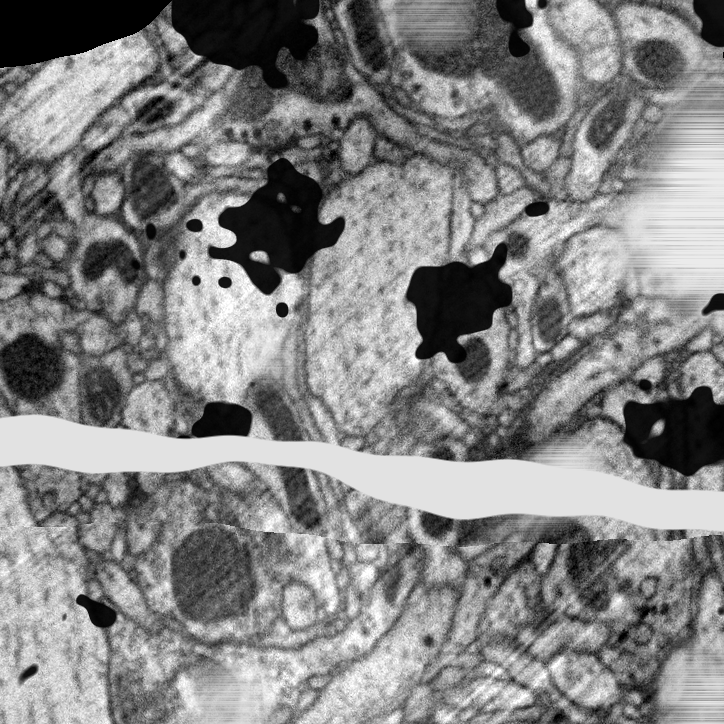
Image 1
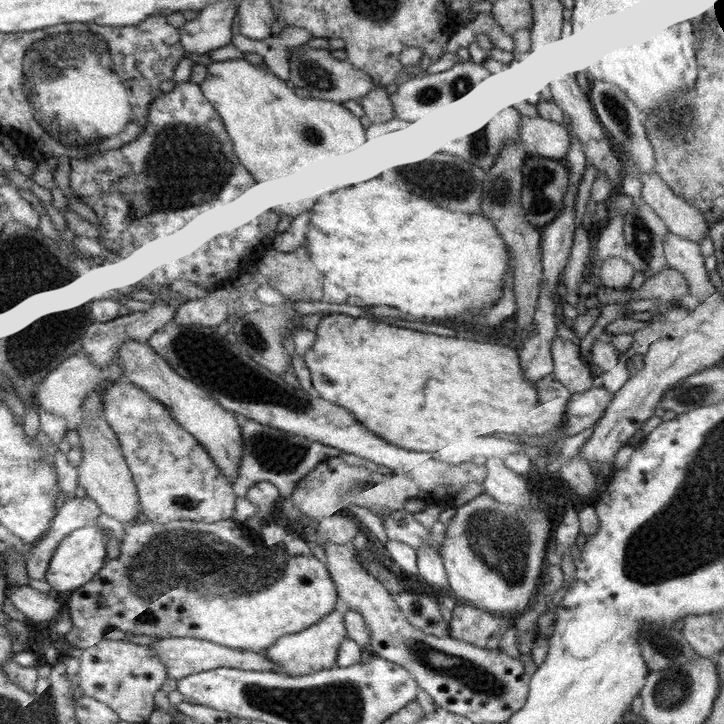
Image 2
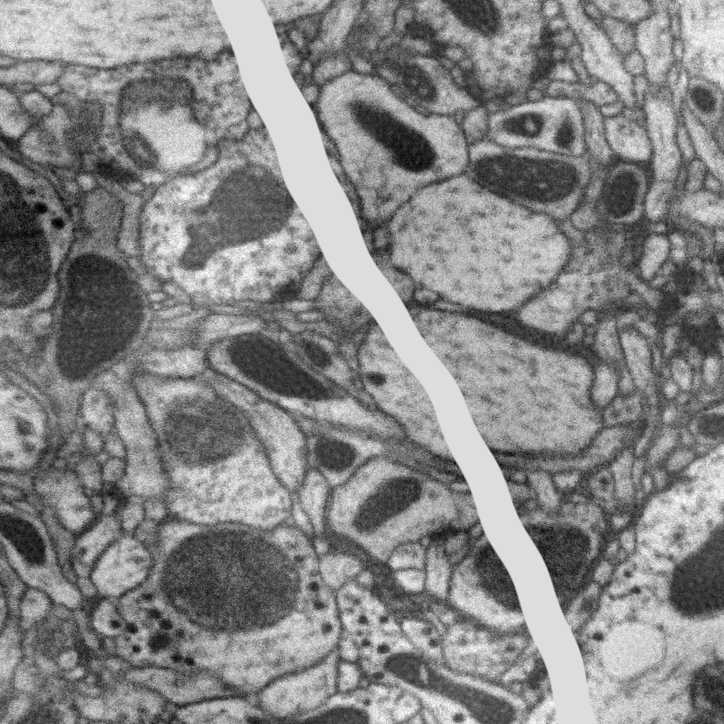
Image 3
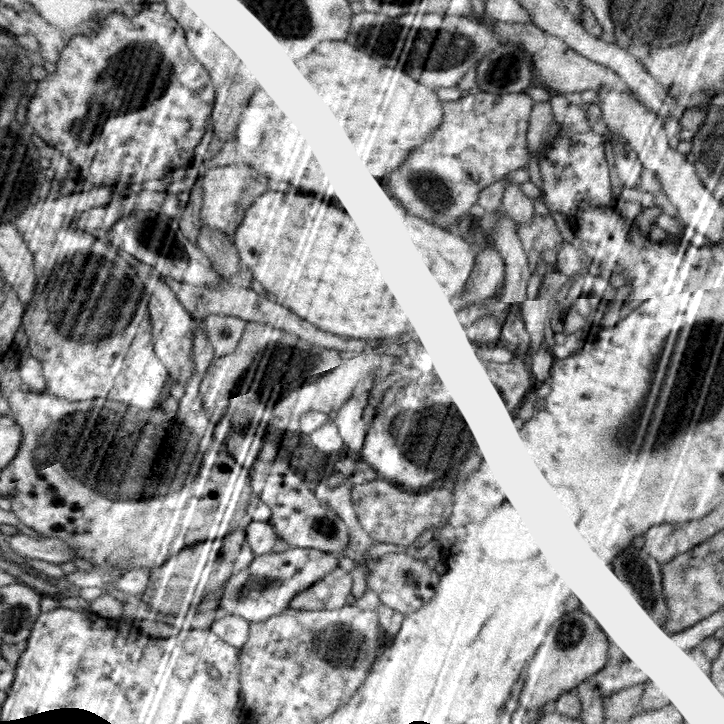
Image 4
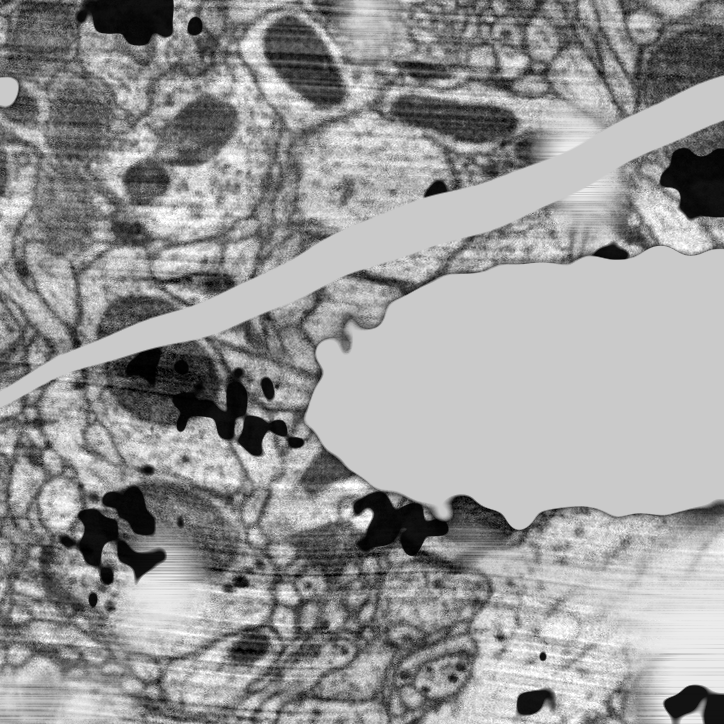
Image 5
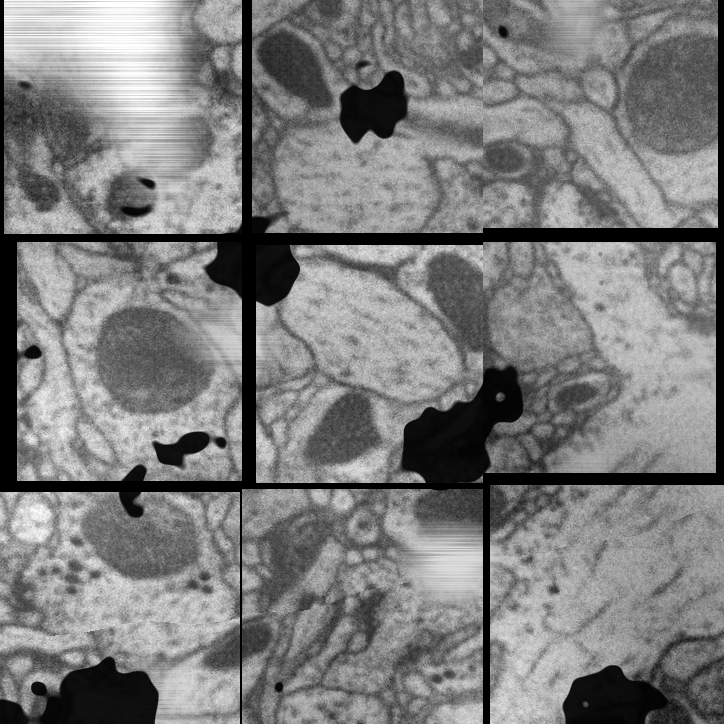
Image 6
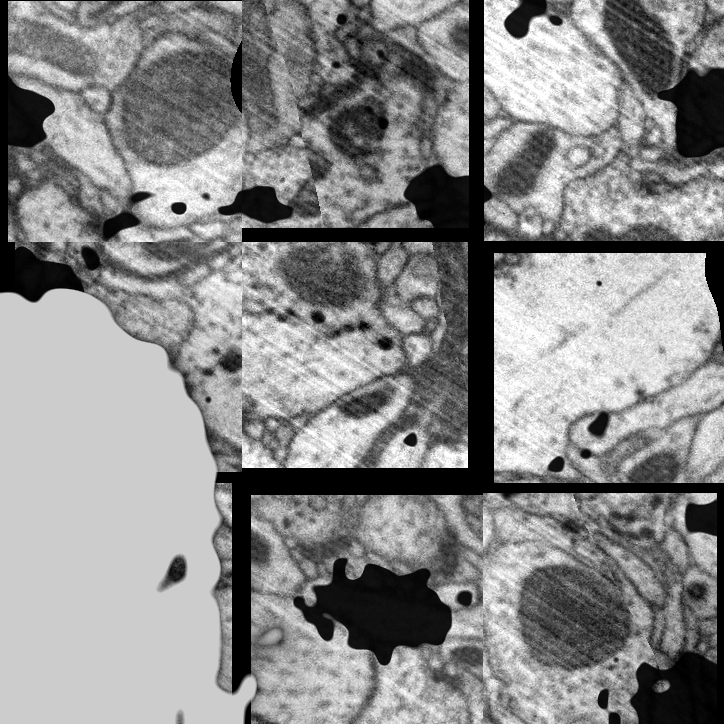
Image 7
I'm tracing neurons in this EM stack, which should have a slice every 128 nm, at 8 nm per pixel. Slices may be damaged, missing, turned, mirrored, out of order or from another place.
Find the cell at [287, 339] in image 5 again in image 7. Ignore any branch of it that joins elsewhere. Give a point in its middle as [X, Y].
[706, 597]

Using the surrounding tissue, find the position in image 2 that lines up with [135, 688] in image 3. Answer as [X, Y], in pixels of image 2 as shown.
[119, 663]

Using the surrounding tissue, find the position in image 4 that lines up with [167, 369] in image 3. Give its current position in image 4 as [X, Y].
[67, 233]

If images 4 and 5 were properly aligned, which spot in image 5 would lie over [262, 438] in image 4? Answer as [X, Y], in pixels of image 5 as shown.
[305, 530]

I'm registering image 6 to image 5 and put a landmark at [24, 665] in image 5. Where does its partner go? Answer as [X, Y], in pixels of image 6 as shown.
[37, 664]

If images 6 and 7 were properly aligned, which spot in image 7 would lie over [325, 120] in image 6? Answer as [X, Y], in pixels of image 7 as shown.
[288, 606]

